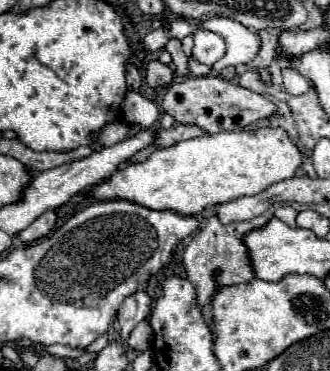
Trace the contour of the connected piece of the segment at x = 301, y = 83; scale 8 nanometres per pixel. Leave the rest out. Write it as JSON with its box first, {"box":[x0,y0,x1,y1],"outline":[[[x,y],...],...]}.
{"box":[282,68,310,96],"outline":[[[284,68],[282,78],[284,78],[284,88],[294,96],[298,96],[310,88],[308,80],[300,72],[296,72],[294,68]]]}

